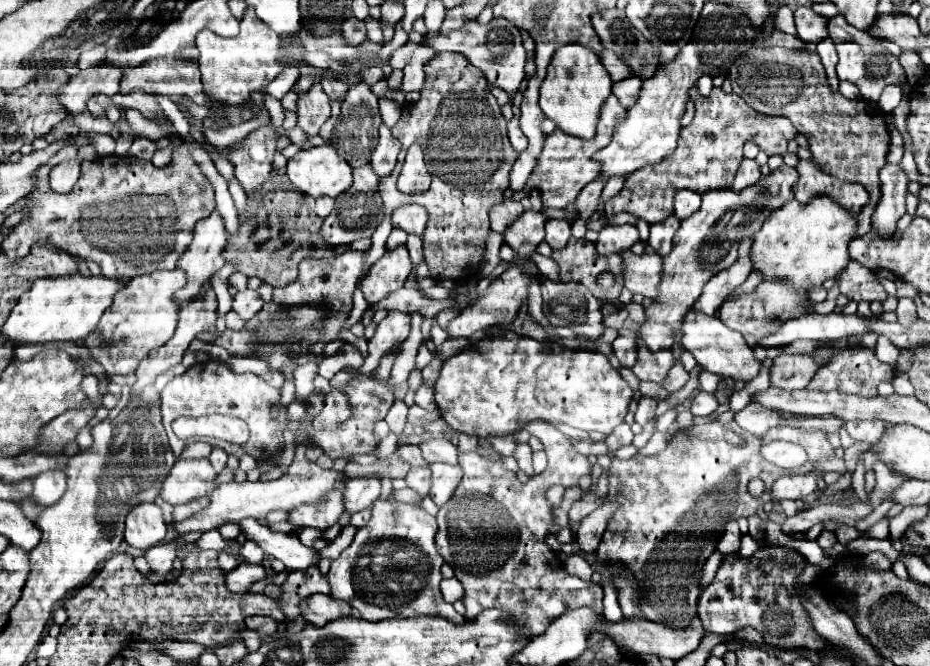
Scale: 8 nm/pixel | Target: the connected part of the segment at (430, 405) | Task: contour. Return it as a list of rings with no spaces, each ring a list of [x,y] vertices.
[[[418,389],[414,397],[415,404],[428,411],[437,411],[433,389]]]

